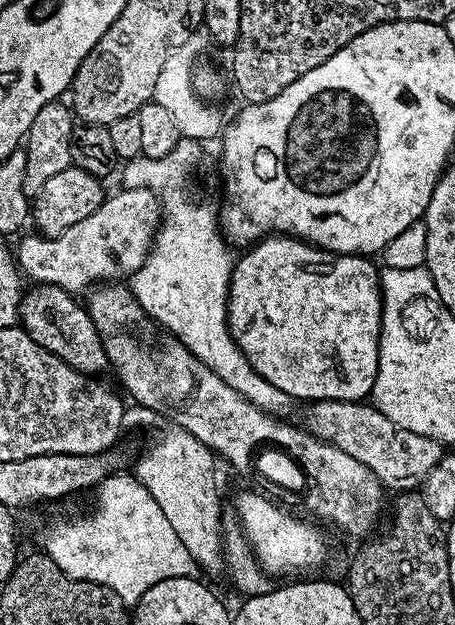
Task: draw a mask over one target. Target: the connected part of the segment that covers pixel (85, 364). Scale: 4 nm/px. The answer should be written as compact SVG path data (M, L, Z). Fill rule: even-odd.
M33 285L21 296L20 326L43 349L52 355L59 356L71 369L84 375L100 376L100 371L110 370L109 358L105 352L105 344L101 334L95 329L95 321L91 321L88 310L76 303L70 292L59 289L55 285Z

